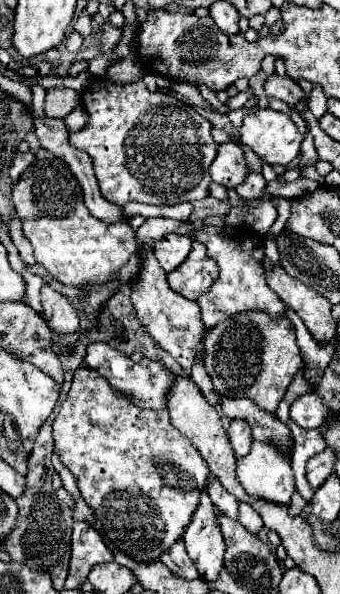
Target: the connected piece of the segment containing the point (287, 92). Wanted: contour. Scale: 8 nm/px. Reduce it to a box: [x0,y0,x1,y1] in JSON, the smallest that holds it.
[265,74,307,108]

